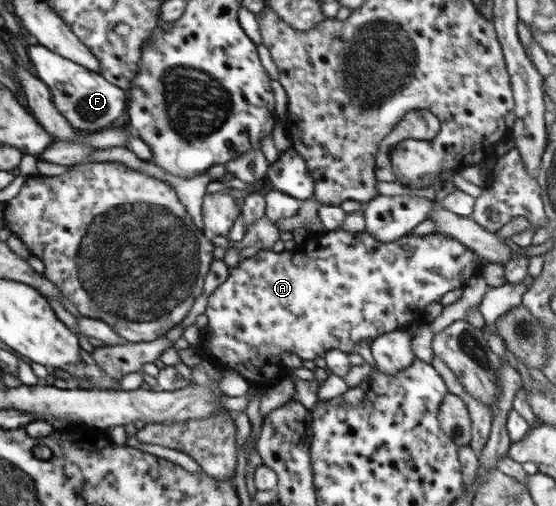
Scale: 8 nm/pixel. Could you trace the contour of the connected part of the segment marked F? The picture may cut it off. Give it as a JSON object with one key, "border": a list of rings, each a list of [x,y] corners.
{"border":[[[41,43],[25,45],[25,48],[38,76],[49,84],[56,106],[77,129],[87,132],[105,130],[105,127],[117,123],[129,109],[129,93],[115,85],[115,82],[109,81],[105,75],[91,71],[85,65],[63,57],[63,54],[55,53],[55,50]]]}

